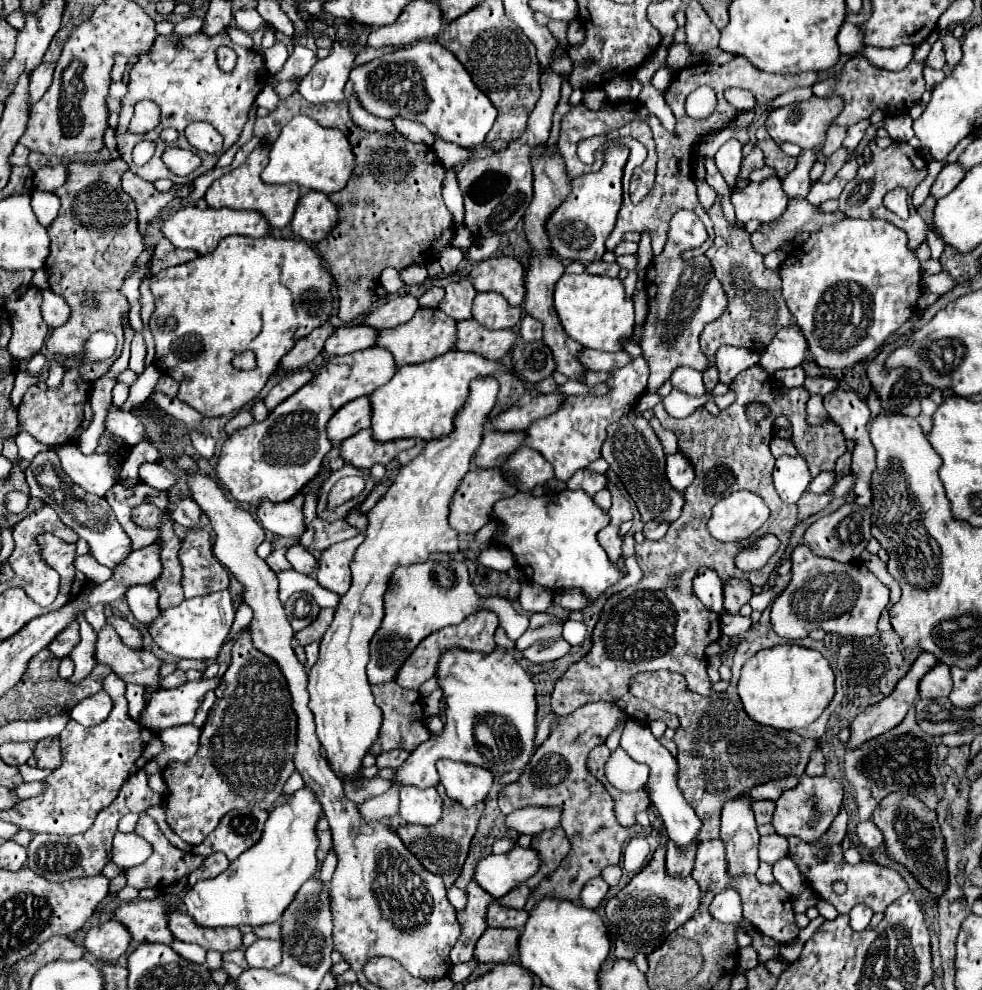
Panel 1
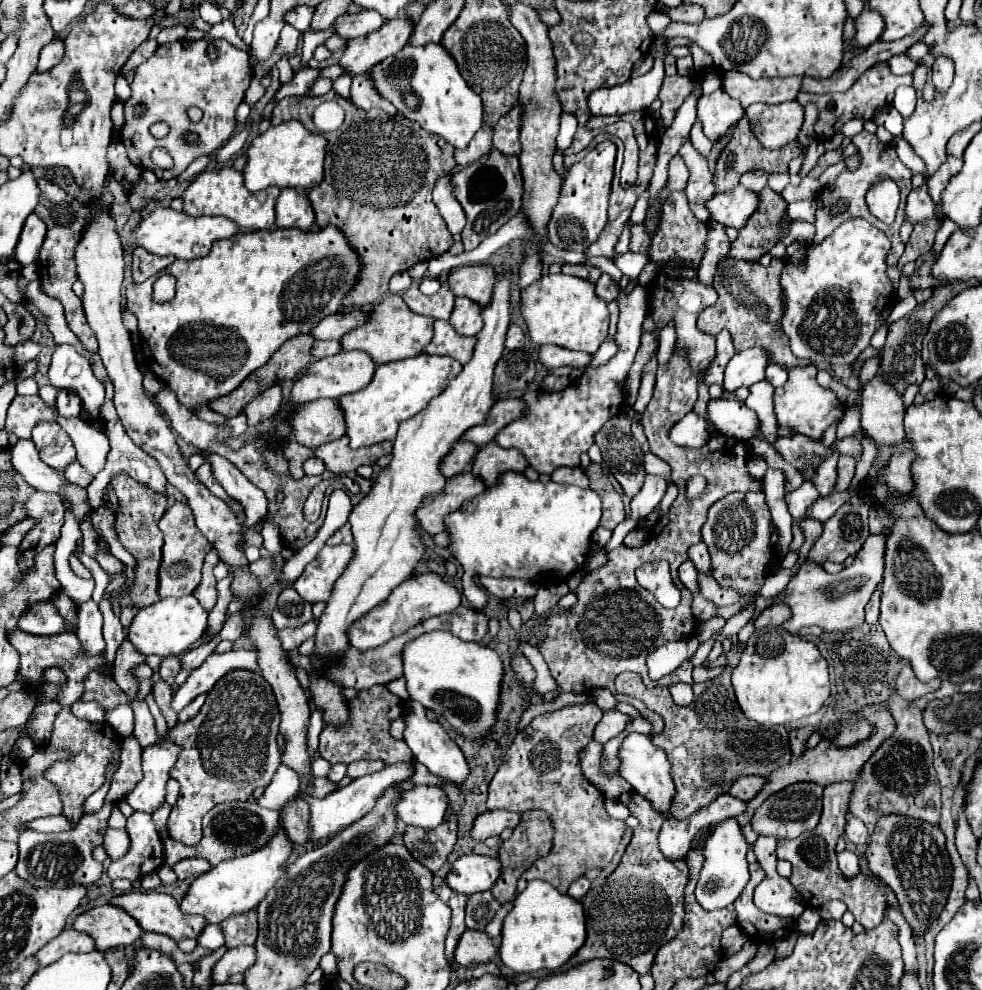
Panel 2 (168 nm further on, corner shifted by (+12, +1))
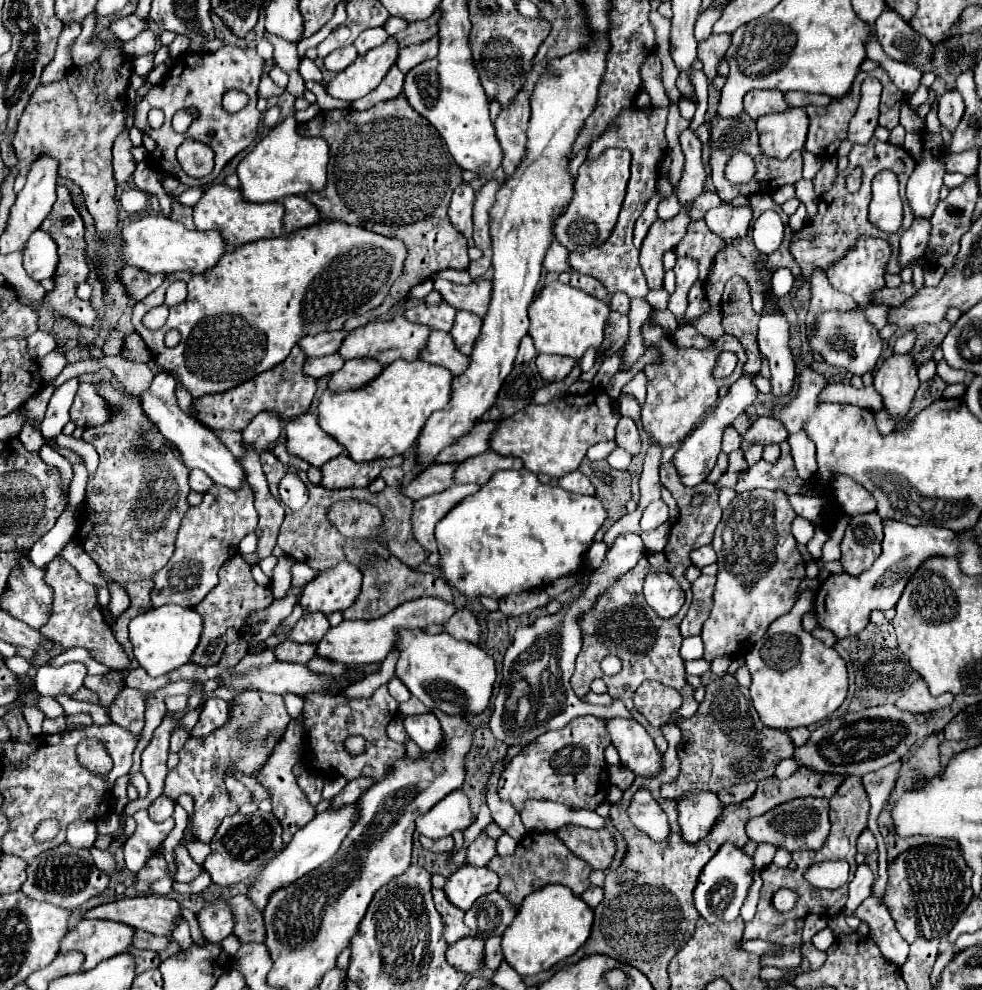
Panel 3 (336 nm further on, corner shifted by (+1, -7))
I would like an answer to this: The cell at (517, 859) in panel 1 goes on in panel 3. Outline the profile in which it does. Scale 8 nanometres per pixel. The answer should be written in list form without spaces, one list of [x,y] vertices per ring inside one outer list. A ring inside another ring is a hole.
[[[465,864],[447,878],[443,892],[453,906],[461,910],[469,910],[479,896],[497,890],[497,886],[499,886],[499,878],[495,872]]]

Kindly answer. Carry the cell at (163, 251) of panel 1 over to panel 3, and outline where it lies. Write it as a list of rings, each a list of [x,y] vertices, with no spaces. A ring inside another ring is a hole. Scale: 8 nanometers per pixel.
[[[131,266],[117,270],[117,280],[125,286],[127,296],[133,300],[143,300],[149,296],[161,282],[165,274],[139,274],[137,270],[131,270]]]

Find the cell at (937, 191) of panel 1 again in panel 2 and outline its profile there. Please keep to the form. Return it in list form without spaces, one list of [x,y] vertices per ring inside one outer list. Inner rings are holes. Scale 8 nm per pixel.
[[[922,184],[920,188],[914,188],[910,194],[908,194],[908,202],[906,202],[906,218],[912,222],[912,224],[918,224],[926,218],[932,218],[934,216],[934,200],[932,196],[928,194],[928,186]]]

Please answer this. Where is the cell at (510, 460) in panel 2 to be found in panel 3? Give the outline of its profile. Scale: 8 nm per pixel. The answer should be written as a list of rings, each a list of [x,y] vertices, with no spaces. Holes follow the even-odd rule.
[[[487,450],[475,458],[463,460],[455,470],[455,482],[457,484],[467,484],[467,482],[487,484],[487,480],[499,470],[521,470],[521,468],[523,468],[523,462],[519,458],[501,456]]]

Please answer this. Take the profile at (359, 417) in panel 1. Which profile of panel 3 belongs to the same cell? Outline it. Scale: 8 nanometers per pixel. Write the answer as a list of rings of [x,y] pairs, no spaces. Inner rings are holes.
[[[311,412],[287,422],[285,446],[289,454],[305,460],[315,468],[323,466],[327,460],[343,452],[343,446],[331,442],[331,438],[327,438],[327,434],[319,430],[319,424],[315,422],[315,414]]]

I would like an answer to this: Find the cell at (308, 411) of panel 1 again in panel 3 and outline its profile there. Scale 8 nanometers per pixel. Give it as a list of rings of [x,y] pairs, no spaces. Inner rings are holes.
[[[355,358],[355,360],[345,360],[343,368],[337,370],[331,380],[329,380],[329,390],[333,392],[343,392],[349,388],[361,388],[371,378],[379,376],[383,366],[375,358]]]

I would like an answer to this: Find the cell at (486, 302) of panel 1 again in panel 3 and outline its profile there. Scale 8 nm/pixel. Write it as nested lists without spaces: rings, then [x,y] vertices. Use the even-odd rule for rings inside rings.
[[[467,312],[455,314],[455,322],[453,322],[453,328],[449,334],[453,336],[453,342],[461,354],[465,354],[465,356],[471,354],[471,346],[473,346],[475,338],[479,336],[481,324],[483,324],[481,318],[475,314],[467,314]]]

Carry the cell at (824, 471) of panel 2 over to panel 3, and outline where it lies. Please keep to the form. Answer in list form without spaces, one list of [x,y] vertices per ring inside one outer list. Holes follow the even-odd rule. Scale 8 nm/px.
[[[847,476],[835,480],[835,500],[849,516],[859,516],[877,510],[877,500],[863,486],[859,486],[853,478]]]

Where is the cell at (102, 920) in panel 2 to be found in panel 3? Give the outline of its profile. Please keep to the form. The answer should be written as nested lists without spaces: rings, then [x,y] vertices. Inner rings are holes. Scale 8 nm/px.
[[[81,920],[71,928],[59,946],[59,952],[81,952],[85,956],[81,970],[91,970],[101,960],[121,954],[131,946],[133,930],[127,924],[107,920]]]

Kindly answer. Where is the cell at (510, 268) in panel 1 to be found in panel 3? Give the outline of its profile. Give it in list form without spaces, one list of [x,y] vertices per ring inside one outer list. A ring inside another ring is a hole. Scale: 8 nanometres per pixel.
[[[435,278],[433,290],[437,290],[441,298],[455,310],[467,310],[481,318],[487,312],[487,306],[491,300],[491,282],[487,280],[481,280],[481,282],[475,280],[469,286],[461,286],[461,284],[447,282],[443,278]]]

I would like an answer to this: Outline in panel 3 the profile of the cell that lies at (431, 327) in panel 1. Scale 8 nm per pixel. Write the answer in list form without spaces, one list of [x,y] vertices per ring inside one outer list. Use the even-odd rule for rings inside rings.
[[[395,316],[389,322],[383,320],[375,320],[369,322],[361,328],[351,330],[345,340],[341,342],[337,354],[343,360],[351,360],[351,358],[377,358],[381,364],[391,364],[395,360],[415,360],[419,356],[419,350],[423,350],[423,344],[427,342],[427,334],[431,330],[427,330],[427,326],[419,326],[409,322],[405,316]]]

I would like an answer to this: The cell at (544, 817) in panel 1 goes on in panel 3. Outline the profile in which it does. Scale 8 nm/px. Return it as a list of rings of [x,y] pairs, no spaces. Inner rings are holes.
[[[481,834],[473,844],[469,844],[467,848],[467,858],[465,864],[469,866],[487,866],[487,862],[495,856],[495,840],[487,838],[485,834]]]

